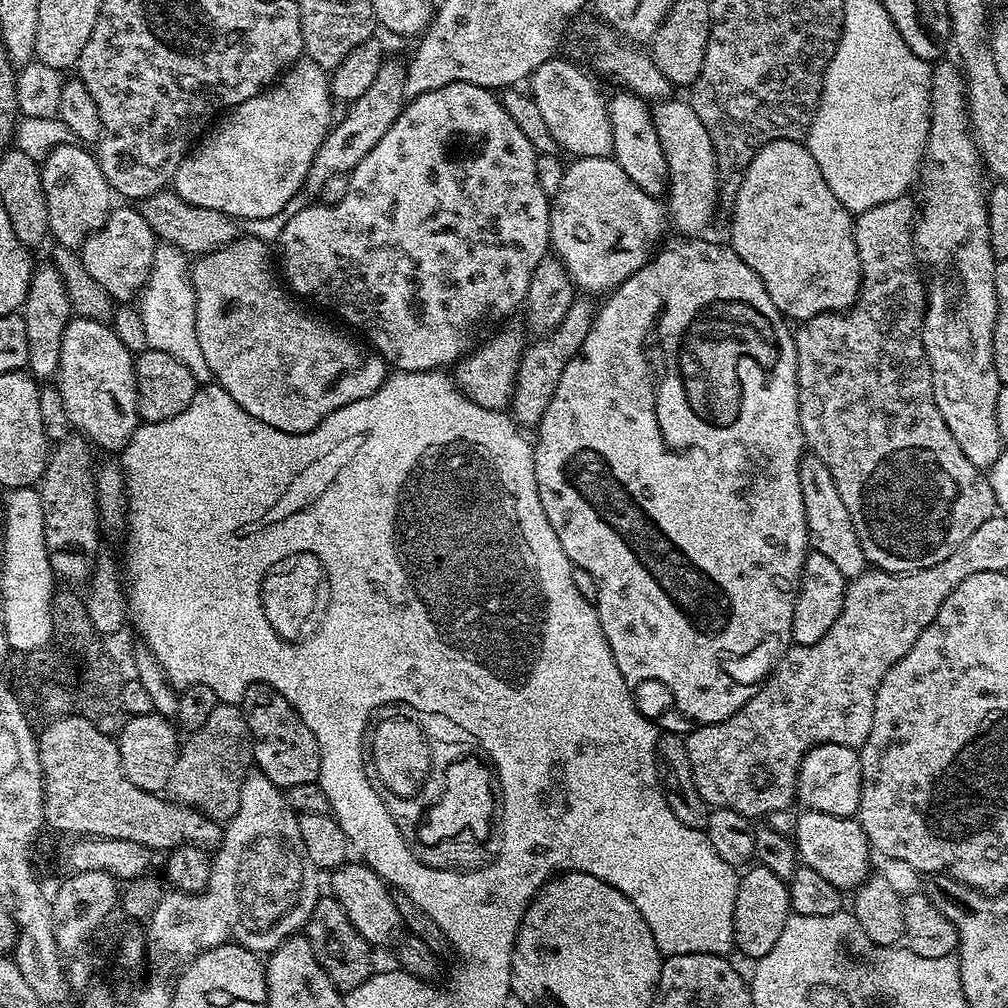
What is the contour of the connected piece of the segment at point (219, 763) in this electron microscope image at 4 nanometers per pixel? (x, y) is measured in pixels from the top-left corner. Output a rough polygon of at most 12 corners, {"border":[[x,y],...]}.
{"border":[[218,703],[180,745],[167,795],[238,814],[254,764],[240,704]]}

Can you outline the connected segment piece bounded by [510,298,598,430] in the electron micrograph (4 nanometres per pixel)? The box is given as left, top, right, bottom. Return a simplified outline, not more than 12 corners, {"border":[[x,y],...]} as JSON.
{"border":[[573,300],[520,355],[510,415],[535,429],[597,305]]}

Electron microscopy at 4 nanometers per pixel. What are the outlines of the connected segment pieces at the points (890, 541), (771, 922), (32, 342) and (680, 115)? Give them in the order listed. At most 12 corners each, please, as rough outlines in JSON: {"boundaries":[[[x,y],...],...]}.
{"boundaries":[[[907,195],[855,217],[860,292],[794,332],[807,451],[869,565],[997,511],[934,402]],[[759,866],[740,876],[735,951],[774,950],[792,912],[787,883]],[[50,262],[30,278],[22,315],[27,371],[60,370],[62,334],[74,313]],[[687,99],[651,105],[668,216],[700,234],[718,196],[716,148]]]}

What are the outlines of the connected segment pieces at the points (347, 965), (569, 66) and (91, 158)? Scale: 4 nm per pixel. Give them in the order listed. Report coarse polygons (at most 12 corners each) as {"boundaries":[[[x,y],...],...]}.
{"boundaries":[[[335,896],[316,901],[306,935],[330,982],[373,975],[373,949]],[[571,59],[542,62],[530,77],[557,145],[608,156],[606,96]],[[73,142],[40,173],[51,239],[79,249],[114,193],[100,161]]]}

